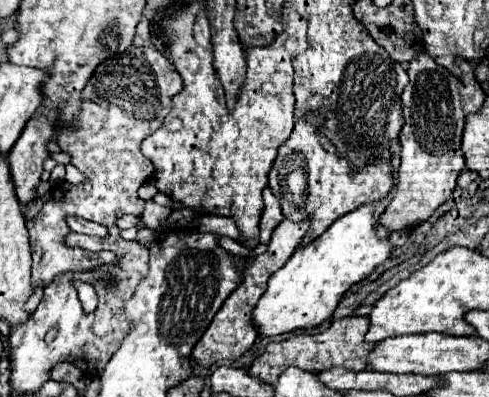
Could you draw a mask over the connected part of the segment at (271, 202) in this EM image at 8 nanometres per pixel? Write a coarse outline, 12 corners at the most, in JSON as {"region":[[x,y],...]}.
{"region":[[270,189],[264,193],[260,219],[260,243],[268,243],[282,221],[278,199]]}

